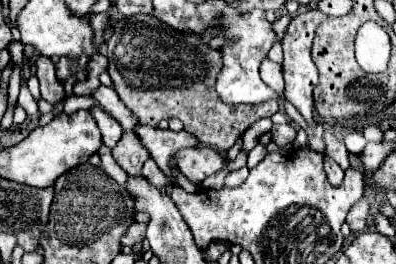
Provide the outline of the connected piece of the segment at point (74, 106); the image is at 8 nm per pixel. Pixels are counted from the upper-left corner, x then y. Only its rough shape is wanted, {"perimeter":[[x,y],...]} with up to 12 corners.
{"perimeter":[[92,96],[65,98],[63,112],[101,107]]}

